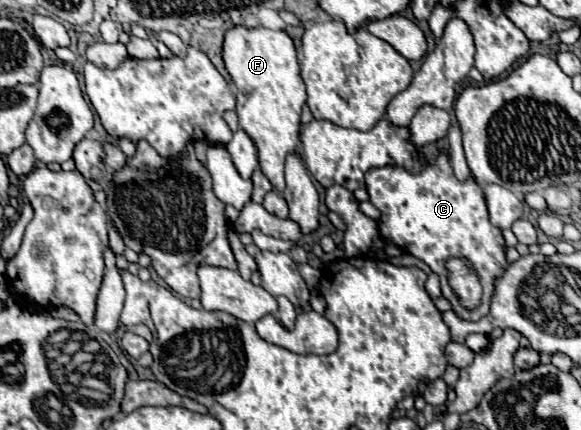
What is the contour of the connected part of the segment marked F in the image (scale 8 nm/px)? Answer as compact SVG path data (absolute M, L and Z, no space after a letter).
M235 25L227 29L223 39L223 63L237 87L235 111L239 115L239 127L255 141L261 171L277 191L283 191L285 157L299 147L299 119L307 101L305 85L299 77L295 43L281 29Z

